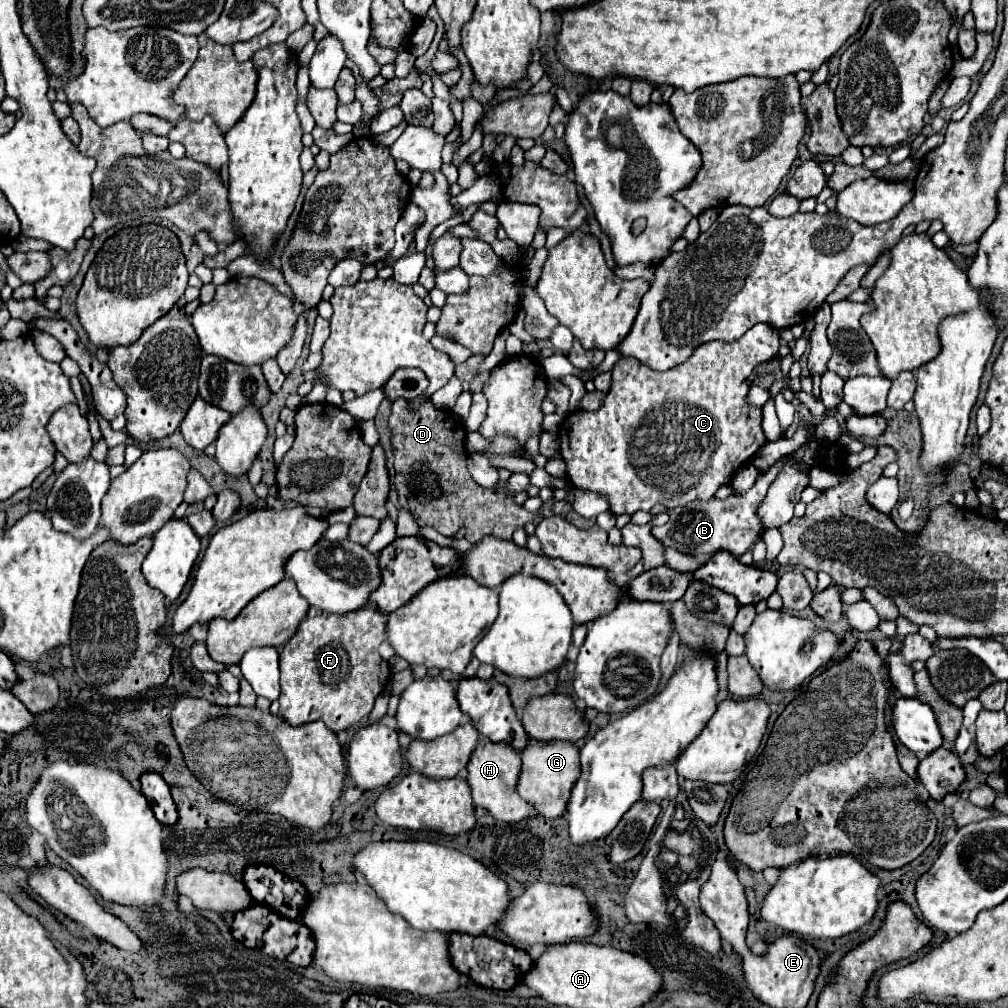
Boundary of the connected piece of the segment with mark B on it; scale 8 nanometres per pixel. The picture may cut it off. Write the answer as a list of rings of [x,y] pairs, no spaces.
[[[785,456],[777,464],[767,468],[765,472],[759,472],[759,478],[747,492],[731,494],[725,500],[717,500],[717,498],[711,498],[707,502],[697,500],[697,502],[689,502],[689,506],[677,506],[677,508],[669,510],[669,522],[663,526],[655,526],[653,536],[661,544],[671,546],[671,548],[679,550],[681,554],[689,554],[689,556],[703,558],[703,556],[711,556],[713,552],[719,552],[719,550],[727,550],[733,556],[741,556],[755,544],[755,540],[759,540],[759,536],[763,532],[761,518],[757,518],[757,510],[773,482],[773,478],[777,478],[777,474],[785,466],[797,466],[797,470],[805,470],[805,464],[801,460],[797,460],[793,456]]]

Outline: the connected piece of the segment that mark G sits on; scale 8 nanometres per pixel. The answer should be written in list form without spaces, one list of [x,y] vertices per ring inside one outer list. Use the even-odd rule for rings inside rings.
[[[529,740],[521,750],[521,774],[517,780],[517,792],[527,798],[529,804],[545,818],[557,818],[565,812],[565,804],[571,796],[571,788],[577,780],[579,766],[579,750],[571,742],[537,742]]]

